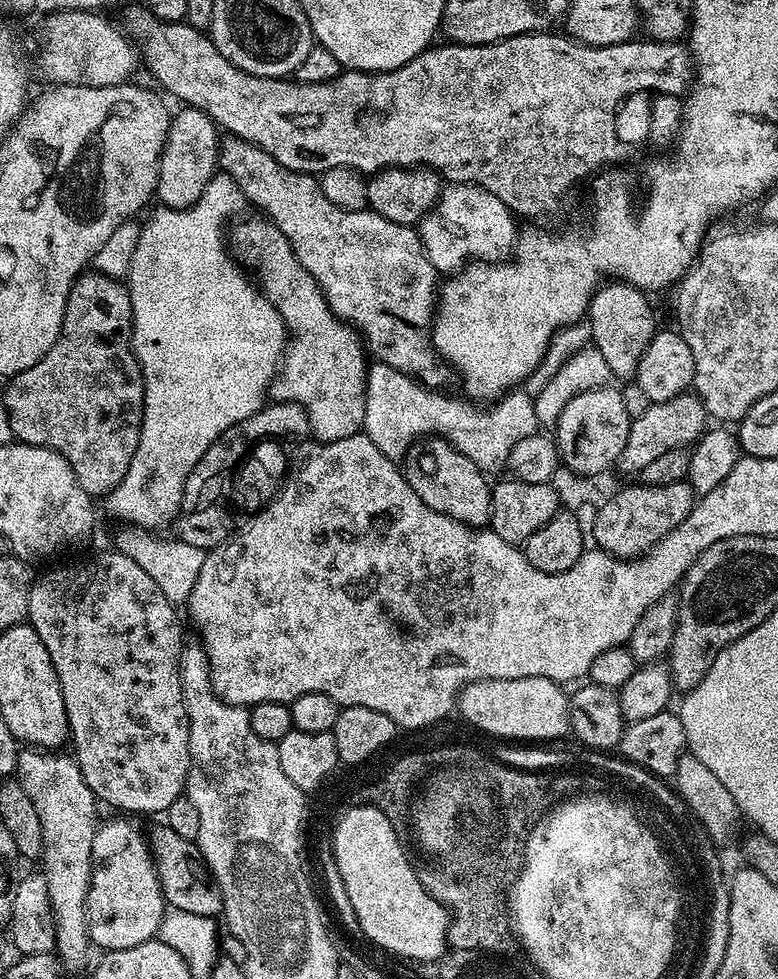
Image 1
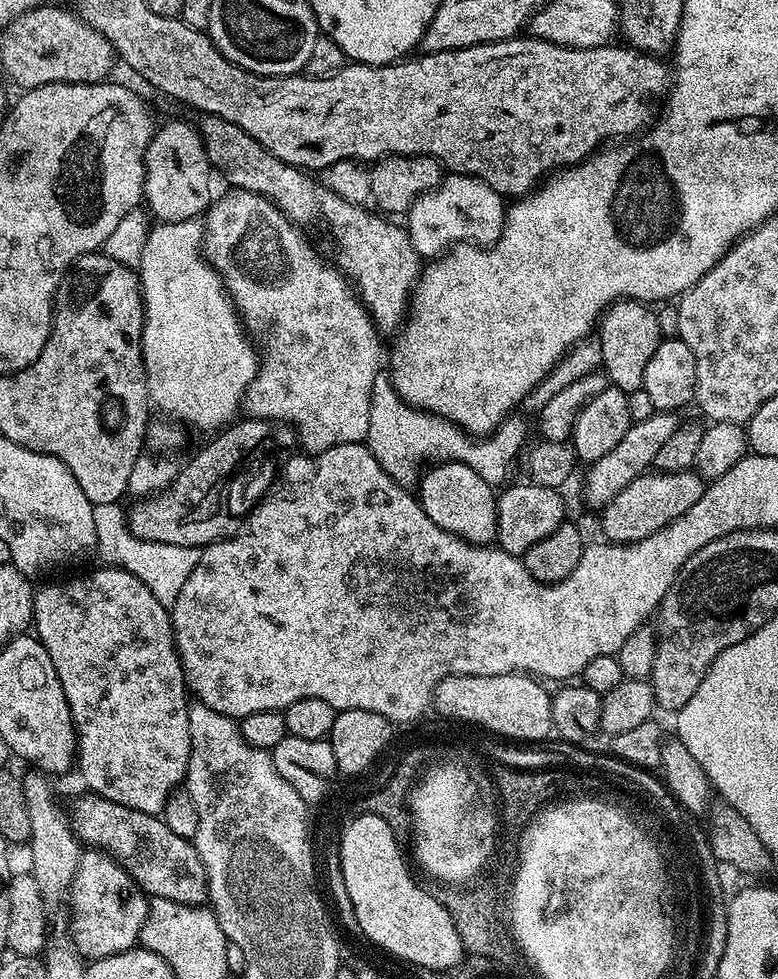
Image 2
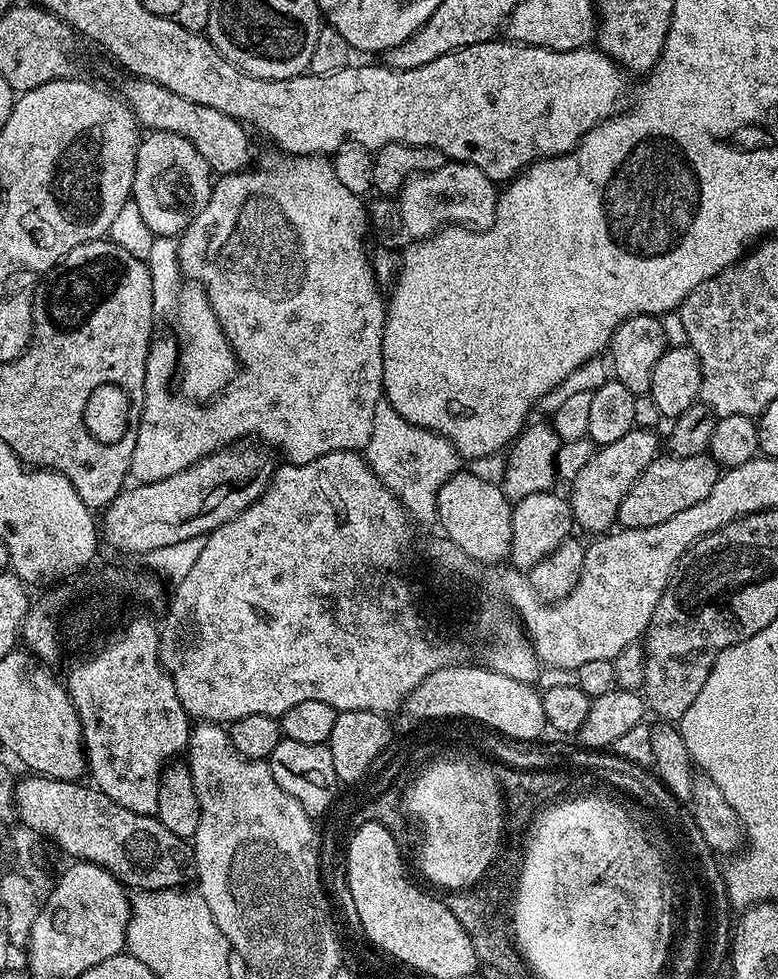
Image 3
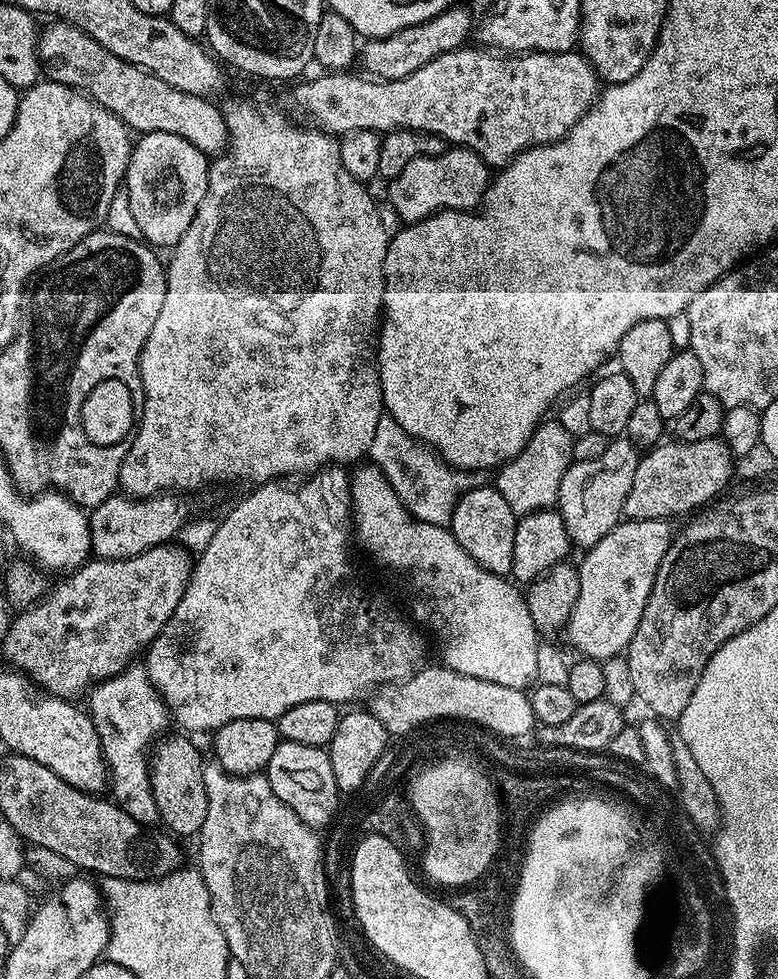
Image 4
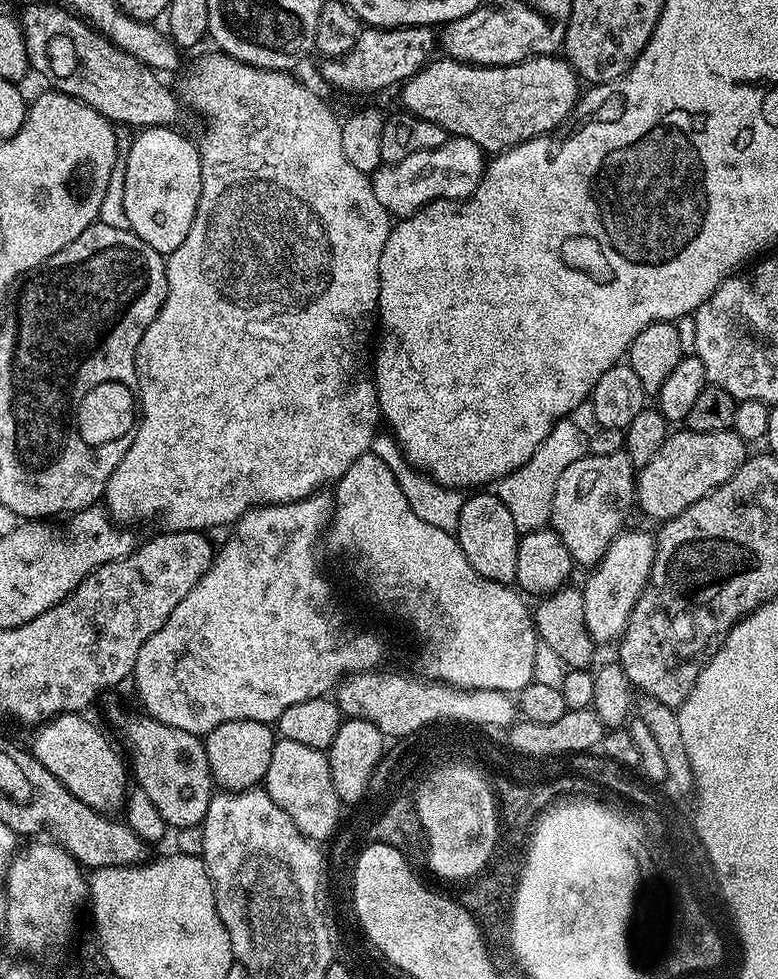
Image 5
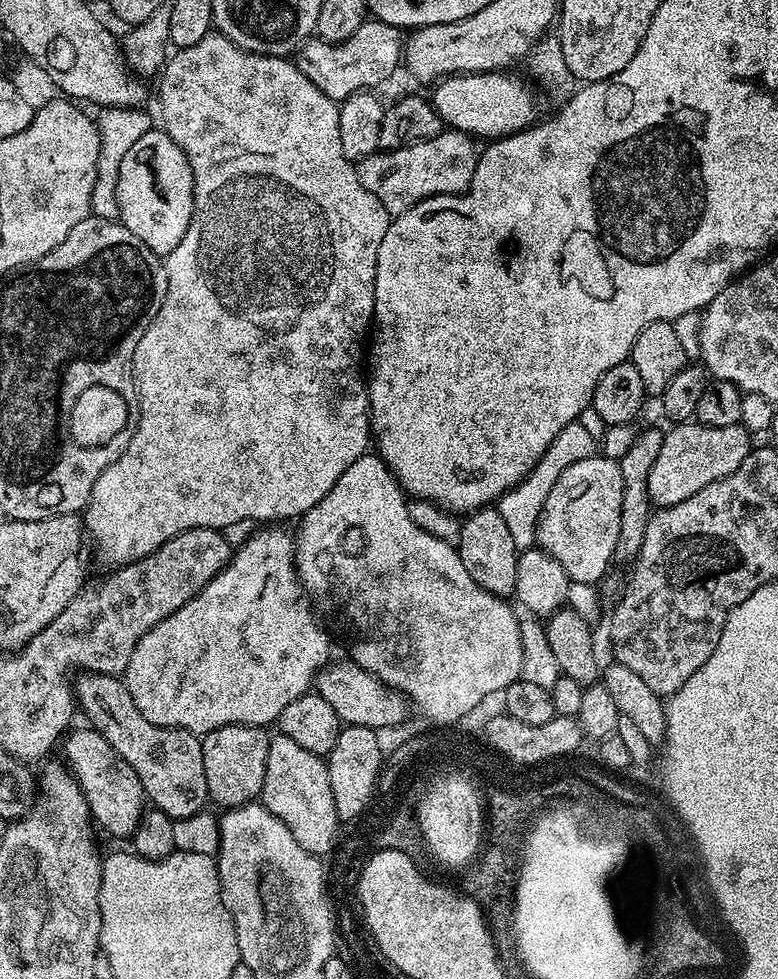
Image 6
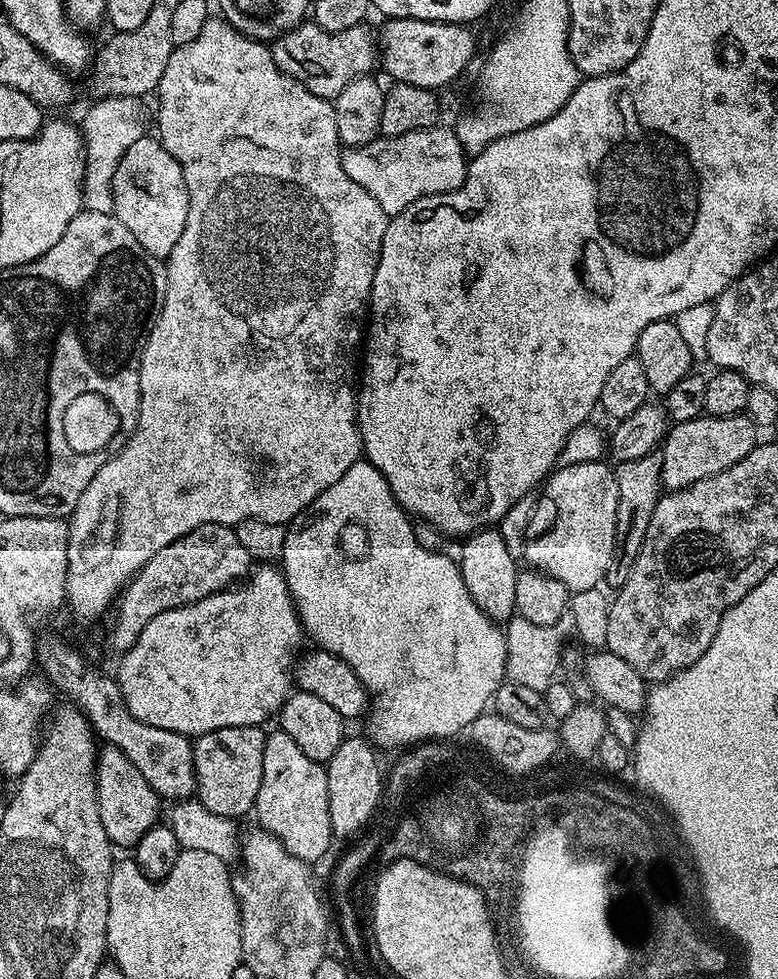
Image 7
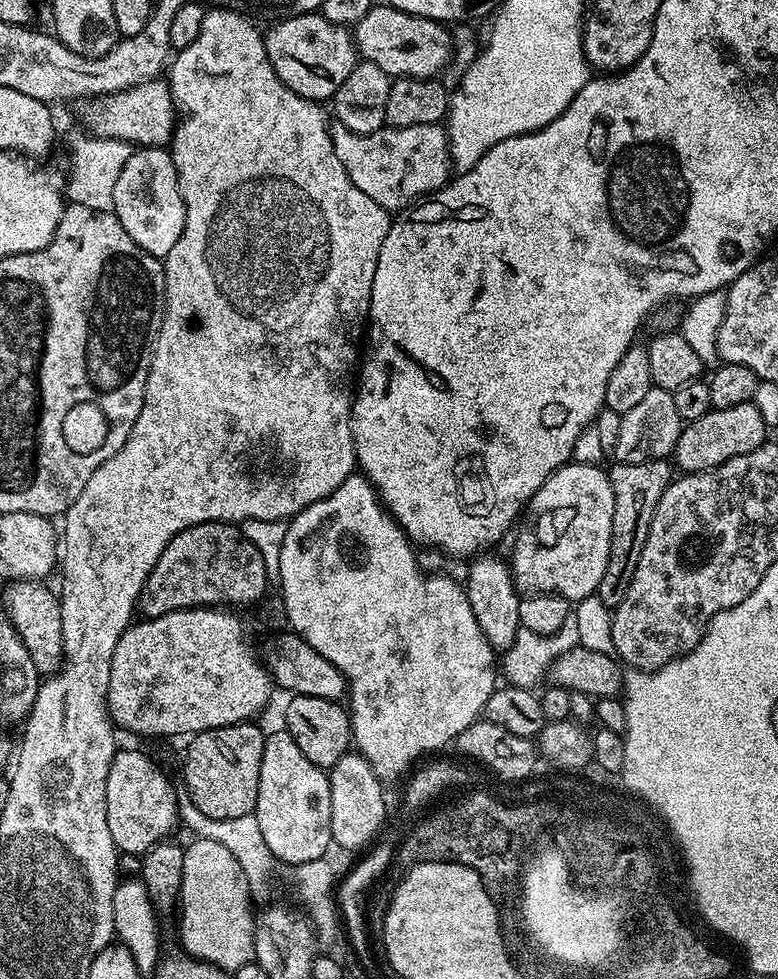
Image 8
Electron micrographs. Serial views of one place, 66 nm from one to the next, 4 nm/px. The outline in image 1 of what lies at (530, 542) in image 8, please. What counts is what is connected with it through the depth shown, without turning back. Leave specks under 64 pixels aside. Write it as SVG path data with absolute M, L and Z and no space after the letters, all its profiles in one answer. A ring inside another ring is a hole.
M685 394L678 398L670 398L670 402L649 404L646 414L635 417L630 426L630 434L626 434L626 446L622 446L622 454L618 468L624 472L638 474L654 462L666 450L691 446L704 435L706 431L706 413L700 397L695 394Z

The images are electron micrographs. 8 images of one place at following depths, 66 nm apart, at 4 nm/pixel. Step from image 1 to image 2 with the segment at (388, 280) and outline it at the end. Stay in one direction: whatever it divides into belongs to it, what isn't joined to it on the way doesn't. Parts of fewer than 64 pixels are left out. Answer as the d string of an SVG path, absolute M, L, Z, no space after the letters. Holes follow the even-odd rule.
M201 115L198 120L200 137L204 140L204 149L208 155L213 169L221 172L229 180L233 189L242 188L247 192L253 192L264 196L272 201L277 208L284 211L284 215L297 226L304 224L316 224L319 220L325 220L328 228L332 231L332 240L336 243L336 258L338 267L348 277L355 293L363 302L365 308L372 314L372 320L381 333L399 333L410 307L412 294L416 281L420 279L422 271L422 258L414 250L414 242L410 242L407 227L391 224L389 217L384 214L377 214L375 211L367 212L367 207L359 204L351 204L338 194L328 191L315 175L307 171L295 168L292 164L282 162L274 154L270 154L246 130L234 126L234 122L226 122L221 116Z

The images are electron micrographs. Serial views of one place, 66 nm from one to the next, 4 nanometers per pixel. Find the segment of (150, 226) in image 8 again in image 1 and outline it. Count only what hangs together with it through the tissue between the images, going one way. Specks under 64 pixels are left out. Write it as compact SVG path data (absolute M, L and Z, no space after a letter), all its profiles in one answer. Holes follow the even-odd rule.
M187 106L171 117L166 140L160 154L155 199L165 208L189 208L206 190L218 172L218 149L221 137L216 136L218 125L202 110Z

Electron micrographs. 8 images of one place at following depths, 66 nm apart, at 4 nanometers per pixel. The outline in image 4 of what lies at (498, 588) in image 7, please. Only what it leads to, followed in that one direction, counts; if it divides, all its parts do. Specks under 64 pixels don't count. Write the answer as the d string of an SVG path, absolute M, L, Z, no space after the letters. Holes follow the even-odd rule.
M474 486L456 503L450 531L454 534L458 546L462 546L462 550L466 550L466 554L470 554L470 558L474 558L478 566L490 570L495 576L507 577L514 562L517 519L514 510L510 510L509 503L502 498L502 494L495 486Z

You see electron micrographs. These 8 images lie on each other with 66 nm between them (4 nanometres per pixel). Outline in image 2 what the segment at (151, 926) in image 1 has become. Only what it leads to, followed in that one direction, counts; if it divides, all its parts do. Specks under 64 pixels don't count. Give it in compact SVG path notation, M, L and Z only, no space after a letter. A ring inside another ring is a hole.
M89 847L80 853L67 903L70 905L70 935L74 946L81 956L94 961L137 947L150 900L113 856Z

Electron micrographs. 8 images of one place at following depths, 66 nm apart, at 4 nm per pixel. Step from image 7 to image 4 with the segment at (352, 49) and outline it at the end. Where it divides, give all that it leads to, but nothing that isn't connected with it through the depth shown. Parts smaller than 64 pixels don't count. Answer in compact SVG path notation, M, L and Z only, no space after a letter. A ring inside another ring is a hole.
M453 6L439 12L434 18L426 22L418 22L406 26L406 30L398 30L386 38L377 40L368 40L365 48L362 48L362 64L364 60L363 71L369 77L378 80L397 80L406 78L406 74L414 74L426 62L438 58L438 54L446 54L455 48L463 48L469 43L468 35L474 32L474 16L468 8L459 8Z

